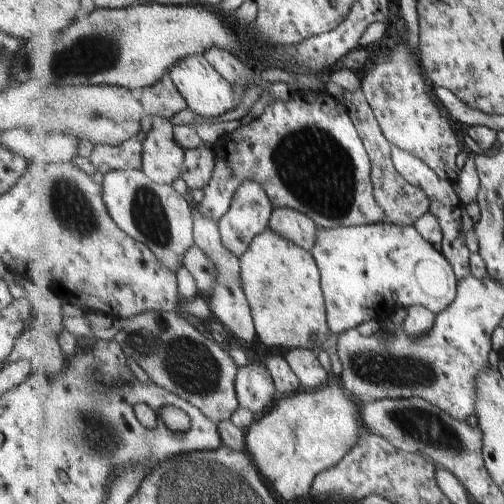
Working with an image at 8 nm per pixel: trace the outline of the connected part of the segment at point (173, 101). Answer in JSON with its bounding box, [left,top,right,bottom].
[140,74,188,119]

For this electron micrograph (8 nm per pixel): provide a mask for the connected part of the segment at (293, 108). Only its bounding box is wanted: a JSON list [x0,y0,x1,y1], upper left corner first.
[196,90,388,228]

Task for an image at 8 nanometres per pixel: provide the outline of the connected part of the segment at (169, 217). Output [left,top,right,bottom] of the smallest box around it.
[103,169,195,274]

